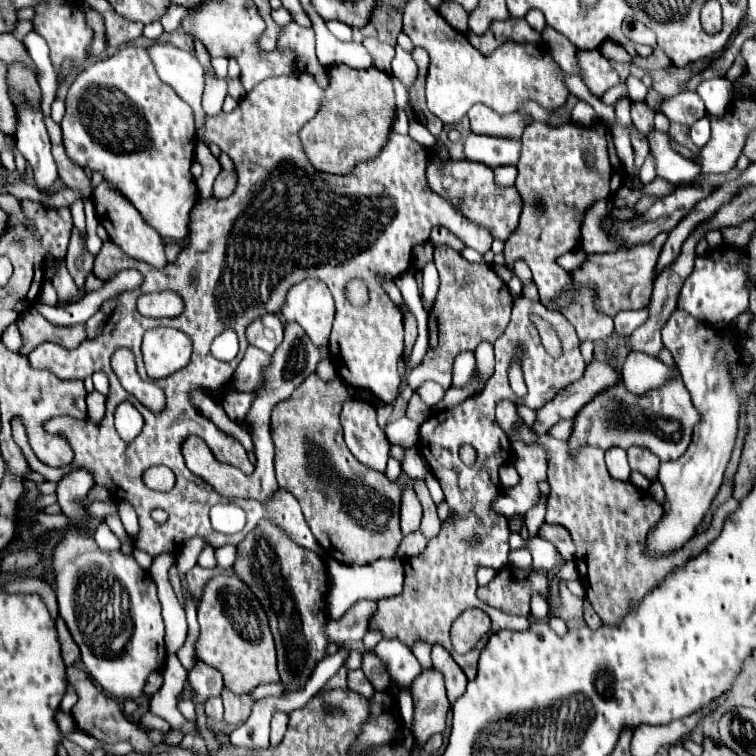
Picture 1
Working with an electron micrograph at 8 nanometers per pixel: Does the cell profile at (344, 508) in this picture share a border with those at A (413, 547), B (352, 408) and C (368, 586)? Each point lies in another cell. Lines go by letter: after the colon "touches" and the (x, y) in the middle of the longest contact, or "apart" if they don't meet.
A: touches (398, 547)
B: touches (346, 443)
C: touches (360, 565)

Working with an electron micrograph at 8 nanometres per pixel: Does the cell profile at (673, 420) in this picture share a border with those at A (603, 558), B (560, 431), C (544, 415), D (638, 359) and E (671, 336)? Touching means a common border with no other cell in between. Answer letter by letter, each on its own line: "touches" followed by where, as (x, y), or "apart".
A: touches (582, 445)
B: touches (572, 429)
C: touches (594, 397)
D: touches (649, 390)
E: touches (692, 403)

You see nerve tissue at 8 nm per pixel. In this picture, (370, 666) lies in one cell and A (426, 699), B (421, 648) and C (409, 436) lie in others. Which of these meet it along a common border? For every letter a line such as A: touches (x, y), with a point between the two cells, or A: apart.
A: apart
B: apart
C: apart

